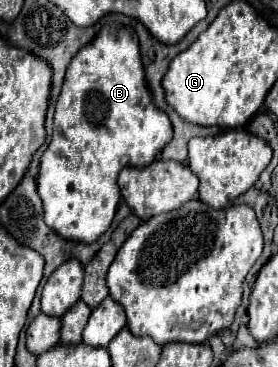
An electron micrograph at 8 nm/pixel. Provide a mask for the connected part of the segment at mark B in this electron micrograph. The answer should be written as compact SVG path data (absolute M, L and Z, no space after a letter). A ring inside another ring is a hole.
M102 27L102 31L84 45L68 65L56 105L52 141L42 153L38 195L44 205L46 225L70 241L92 243L98 239L110 227L118 207L120 189L116 179L120 169L124 169L124 155L130 165L146 167L160 155L162 147L170 141L170 135L170 119L158 111L146 85L136 31L130 27Z

